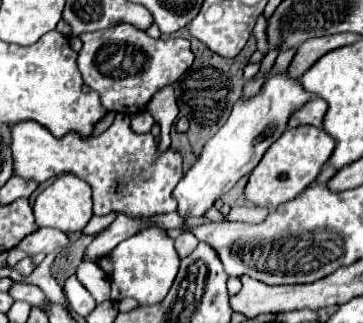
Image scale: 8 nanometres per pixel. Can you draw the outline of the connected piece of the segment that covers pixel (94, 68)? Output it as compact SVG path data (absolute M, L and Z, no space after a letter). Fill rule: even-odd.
M121 24L103 32L85 32L79 36L83 48L77 56L77 66L89 88L99 92L101 102L115 112L135 114L145 110L157 90L173 84L191 66L191 48L185 38L153 40L147 32Z

